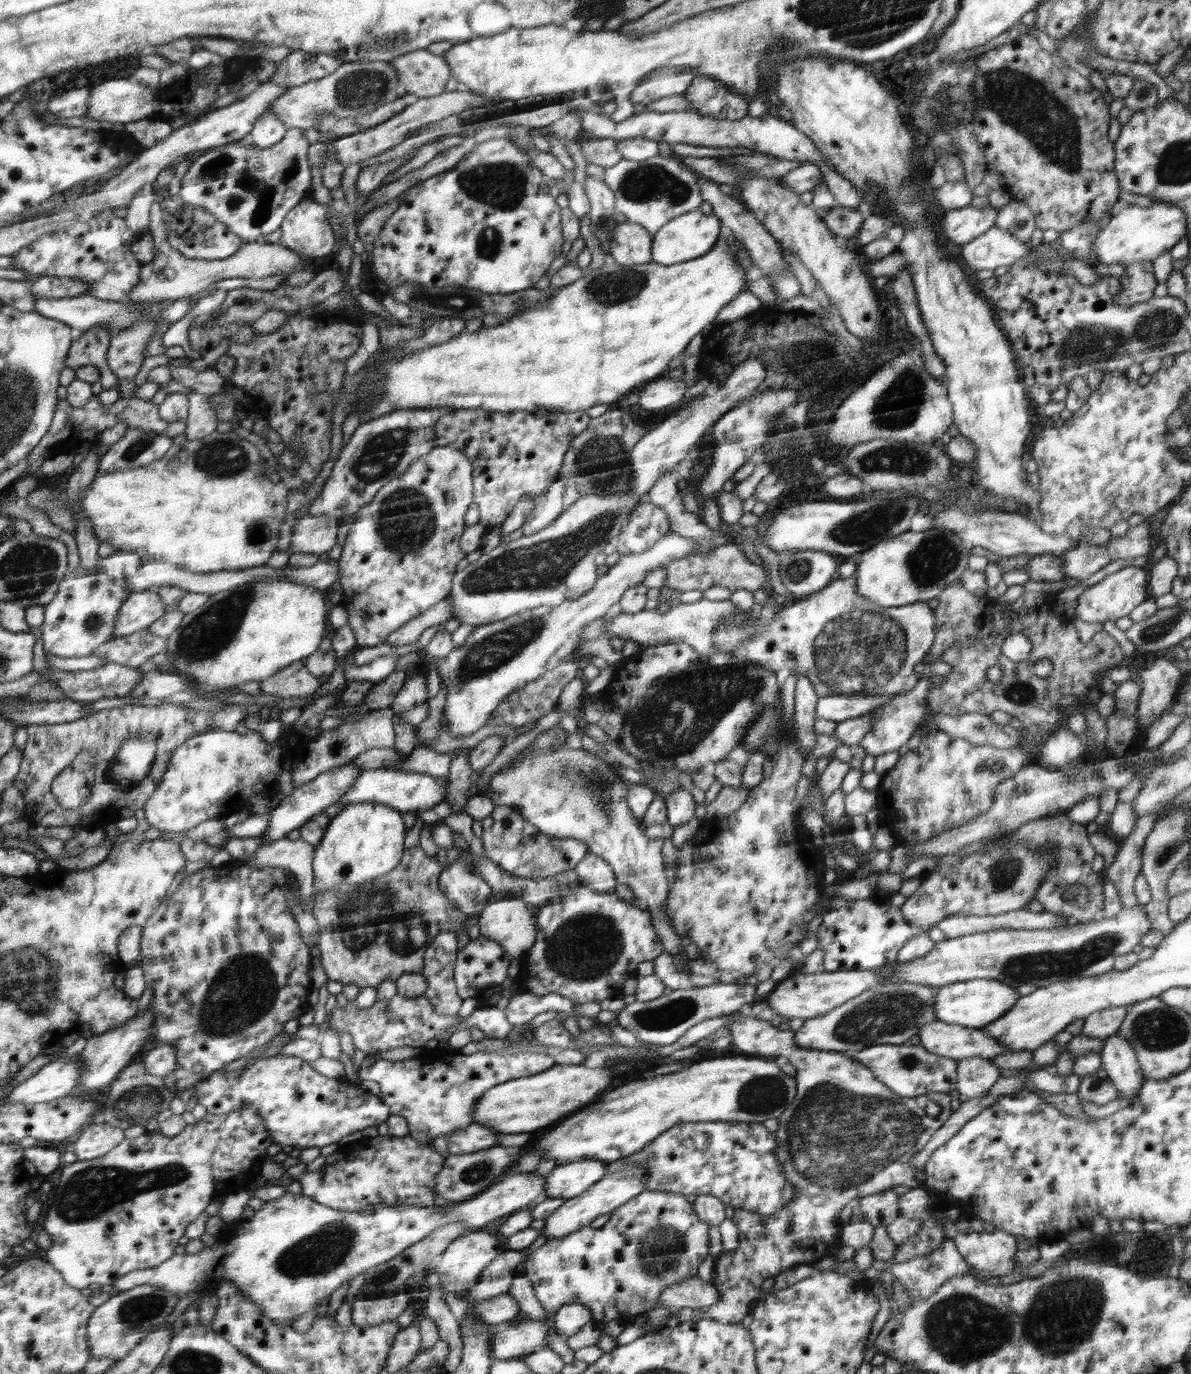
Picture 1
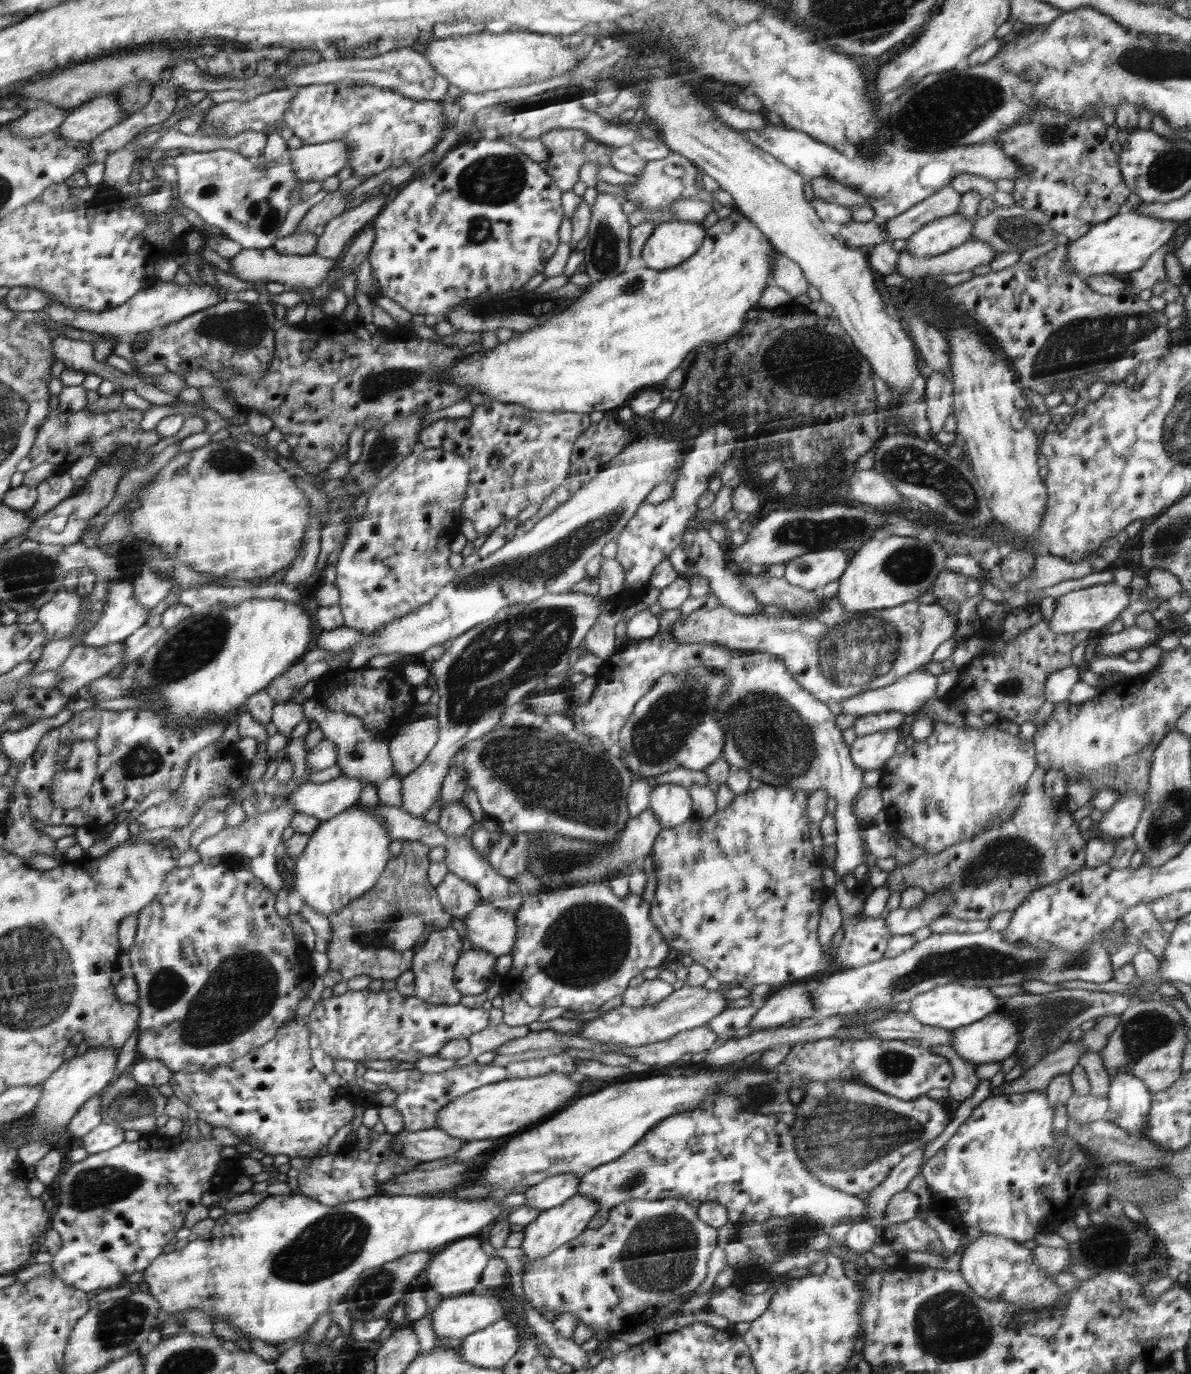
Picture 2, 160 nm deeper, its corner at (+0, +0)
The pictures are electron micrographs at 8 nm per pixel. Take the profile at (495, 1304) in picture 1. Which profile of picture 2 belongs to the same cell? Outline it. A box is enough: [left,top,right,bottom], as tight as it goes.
[431,1290,504,1338]

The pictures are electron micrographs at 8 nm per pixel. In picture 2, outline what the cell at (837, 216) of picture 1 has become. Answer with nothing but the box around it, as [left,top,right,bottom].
[839,220,889,248]

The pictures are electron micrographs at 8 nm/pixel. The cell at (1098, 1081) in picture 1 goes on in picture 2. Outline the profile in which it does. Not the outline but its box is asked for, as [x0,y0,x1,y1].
[1066,1093,1109,1124]

